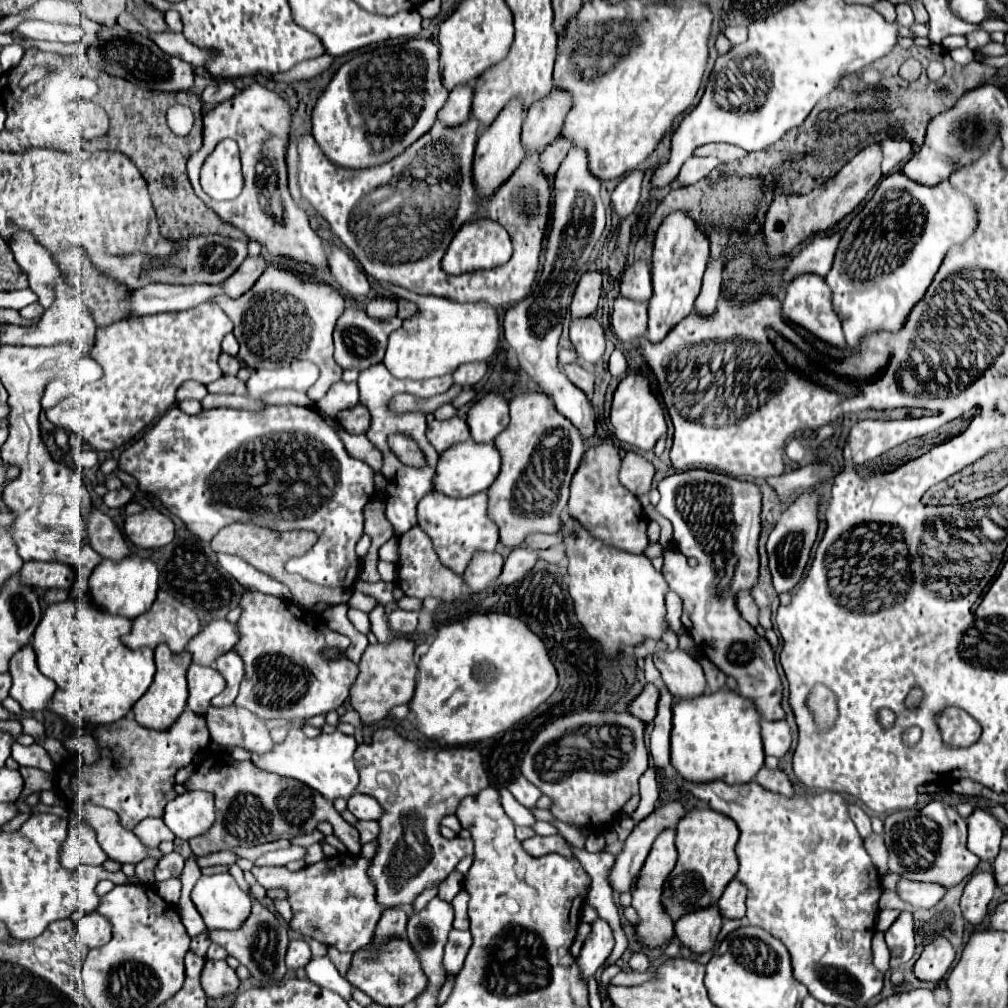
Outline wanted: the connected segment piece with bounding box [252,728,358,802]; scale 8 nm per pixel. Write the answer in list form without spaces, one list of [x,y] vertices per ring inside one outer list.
[[[294,728],[288,732],[286,740],[282,744],[276,744],[274,752],[268,752],[266,756],[252,756],[252,762],[268,772],[294,778],[304,782],[306,786],[318,790],[326,800],[336,800],[336,798],[350,798],[356,792],[358,786],[358,770],[354,766],[354,752],[358,744],[354,736],[346,736],[342,732],[334,734],[320,734],[316,738],[306,738],[302,730]]]

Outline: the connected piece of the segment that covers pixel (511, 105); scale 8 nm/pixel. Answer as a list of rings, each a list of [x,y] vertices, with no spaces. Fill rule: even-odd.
[[[514,98],[496,116],[496,120],[482,130],[482,136],[478,138],[476,154],[474,154],[474,180],[478,180],[478,188],[482,188],[484,192],[494,192],[494,188],[498,188],[498,184],[502,184],[502,180],[506,180],[510,172],[514,172],[514,168],[526,156],[522,148],[522,138],[520,138],[524,116],[526,116],[524,102]]]

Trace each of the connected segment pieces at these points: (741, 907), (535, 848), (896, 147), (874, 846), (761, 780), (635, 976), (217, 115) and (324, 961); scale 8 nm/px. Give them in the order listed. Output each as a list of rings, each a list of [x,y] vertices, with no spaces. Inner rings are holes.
[[[734,878],[726,886],[722,898],[718,900],[720,914],[724,918],[730,918],[730,920],[744,918],[746,916],[746,896],[748,896],[748,888],[738,878]]]
[[[534,836],[534,838],[528,838],[522,842],[524,850],[534,856],[534,858],[540,858],[544,854],[550,854],[550,852],[558,852],[562,856],[568,856],[568,858],[574,858],[574,854],[570,852],[568,844],[562,840],[562,836]]]
[[[886,140],[882,142],[882,174],[888,176],[896,168],[900,168],[904,162],[908,162],[912,156],[912,146],[906,140]]]
[[[870,834],[866,840],[864,840],[864,846],[870,854],[870,858],[874,858],[874,866],[876,870],[880,872],[880,876],[884,876],[888,872],[888,848],[886,848],[886,842],[882,836],[878,834]]]
[[[766,766],[756,774],[756,782],[770,790],[770,792],[776,792],[776,794],[782,794],[782,796],[788,796],[792,798],[794,796],[794,788],[788,780],[788,776],[782,772],[782,770],[768,770]]]
[[[637,971],[630,972],[620,972],[612,980],[610,984],[612,985],[623,985],[623,986],[637,986],[647,982],[652,979],[652,976],[655,976],[655,972],[646,972],[639,973]]]
[[[254,82],[248,88],[244,88],[238,96],[234,96],[234,100],[218,104],[204,116],[204,144],[190,158],[188,178],[200,200],[208,208],[212,208],[224,222],[234,224],[238,230],[242,230],[248,242],[262,244],[262,248],[270,256],[284,256],[296,262],[310,264],[316,270],[326,270],[328,268],[326,248],[320,236],[310,228],[306,212],[300,206],[296,206],[286,186],[284,154],[286,154],[288,132],[290,132],[288,104],[272,90]],[[224,138],[232,138],[236,140],[236,144],[240,144],[244,192],[236,200],[214,202],[200,186],[200,168],[208,158],[208,154],[212,154],[214,146]]]
[[[318,956],[312,958],[306,968],[306,978],[316,982],[318,986],[330,988],[334,992],[338,992],[344,1000],[350,1000],[350,982],[346,978],[342,978],[342,974],[336,970],[334,962],[328,956]]]

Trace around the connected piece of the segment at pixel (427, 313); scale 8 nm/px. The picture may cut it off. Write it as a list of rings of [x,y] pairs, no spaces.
[[[391,286],[395,297],[412,300],[418,312],[388,336],[384,366],[394,378],[434,378],[452,374],[466,362],[488,360],[500,340],[500,320],[494,306],[486,302],[452,302],[440,296],[416,295],[399,286]]]

